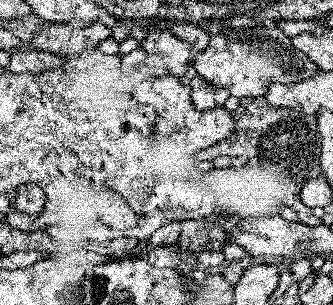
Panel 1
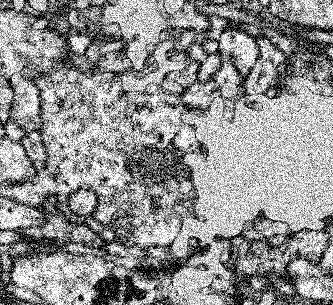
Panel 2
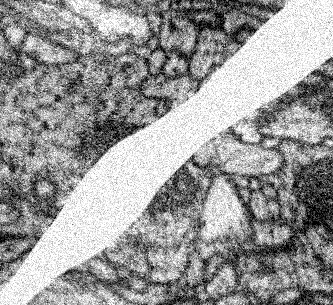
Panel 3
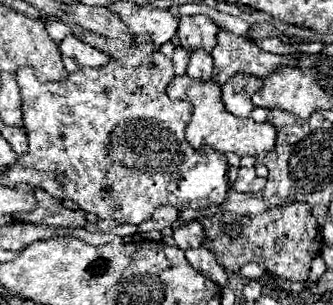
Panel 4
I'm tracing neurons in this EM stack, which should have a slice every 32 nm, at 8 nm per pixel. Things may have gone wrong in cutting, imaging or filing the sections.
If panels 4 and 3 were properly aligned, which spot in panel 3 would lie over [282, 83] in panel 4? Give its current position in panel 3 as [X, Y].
[295, 121]

